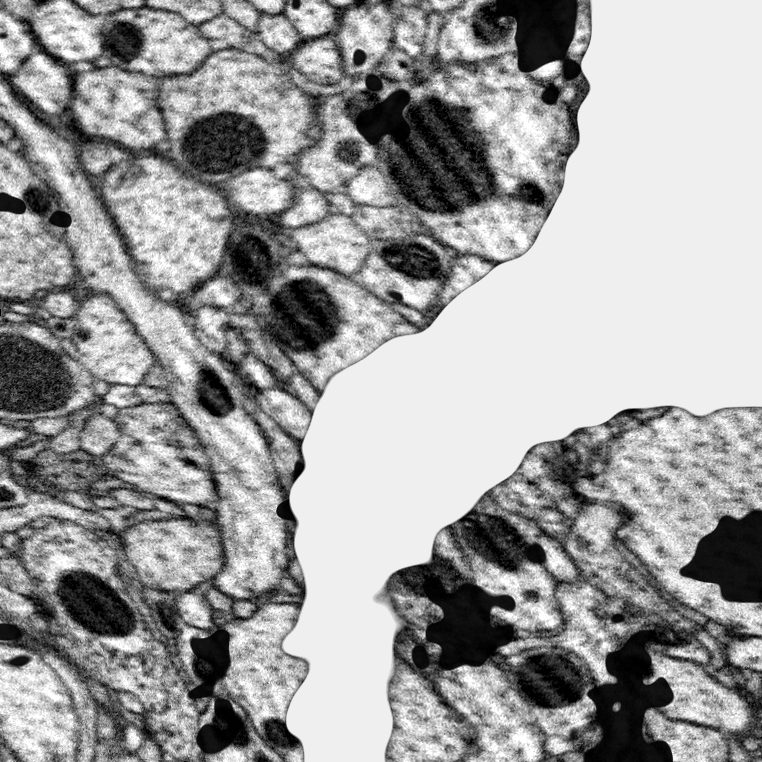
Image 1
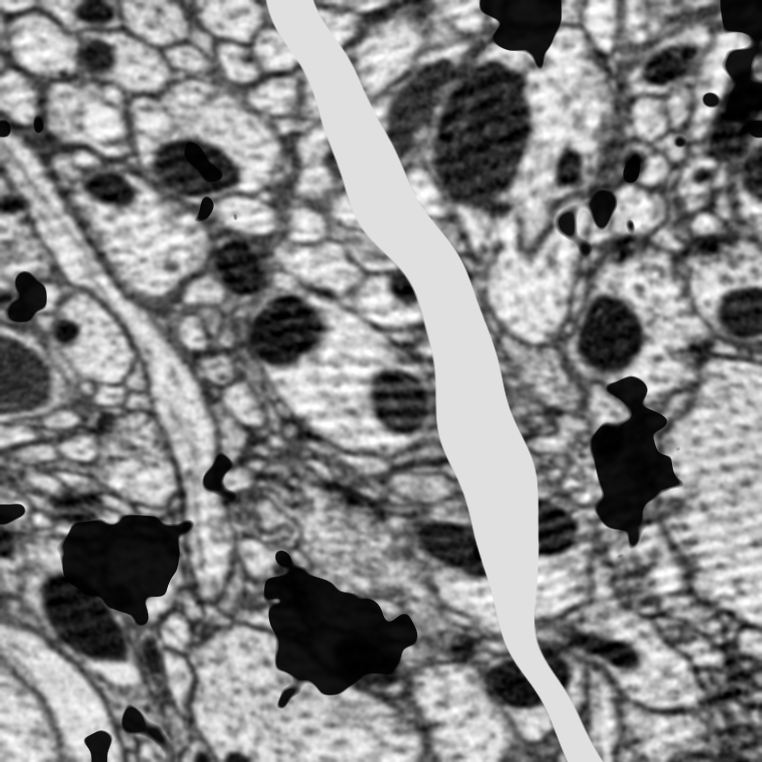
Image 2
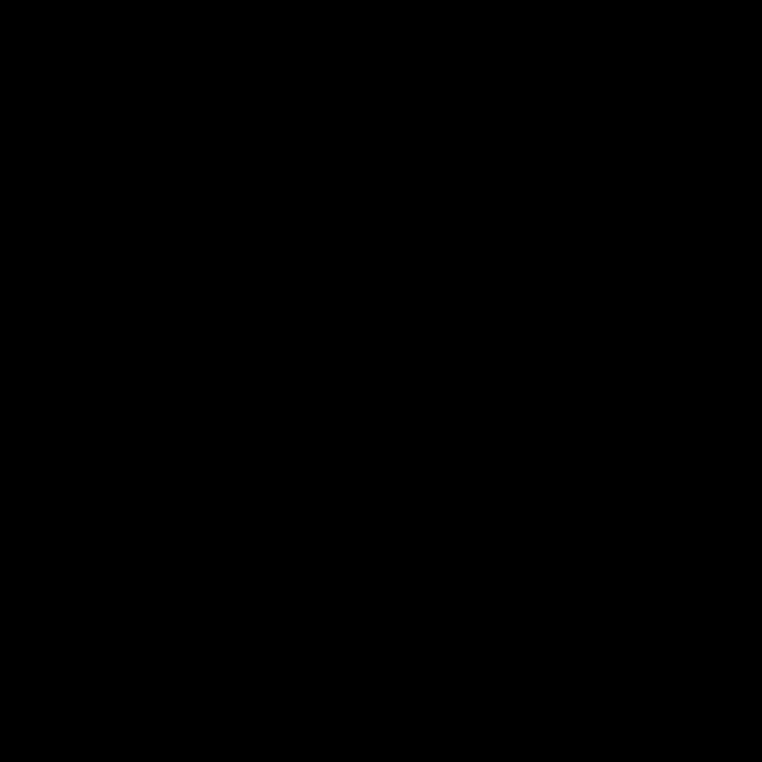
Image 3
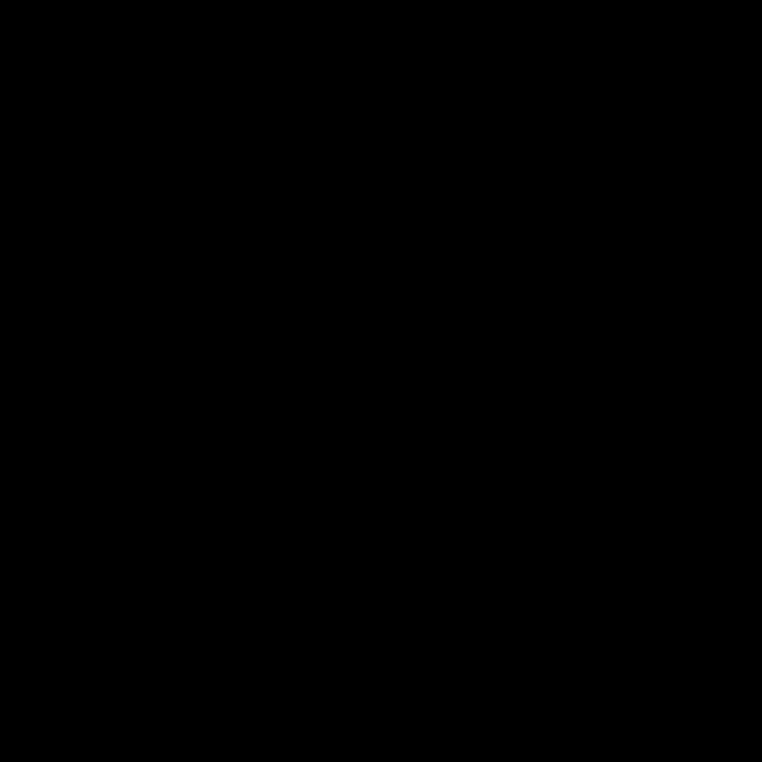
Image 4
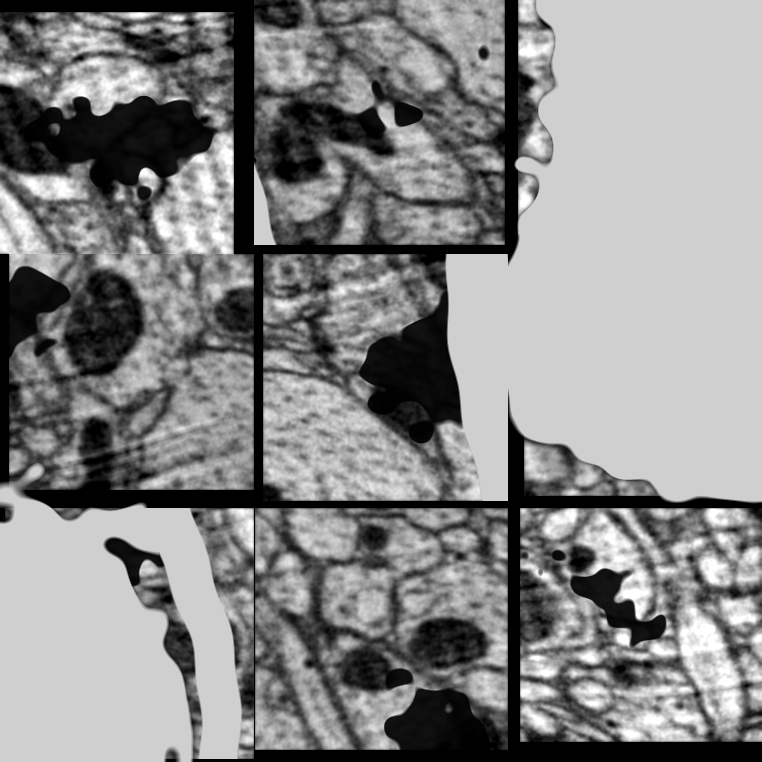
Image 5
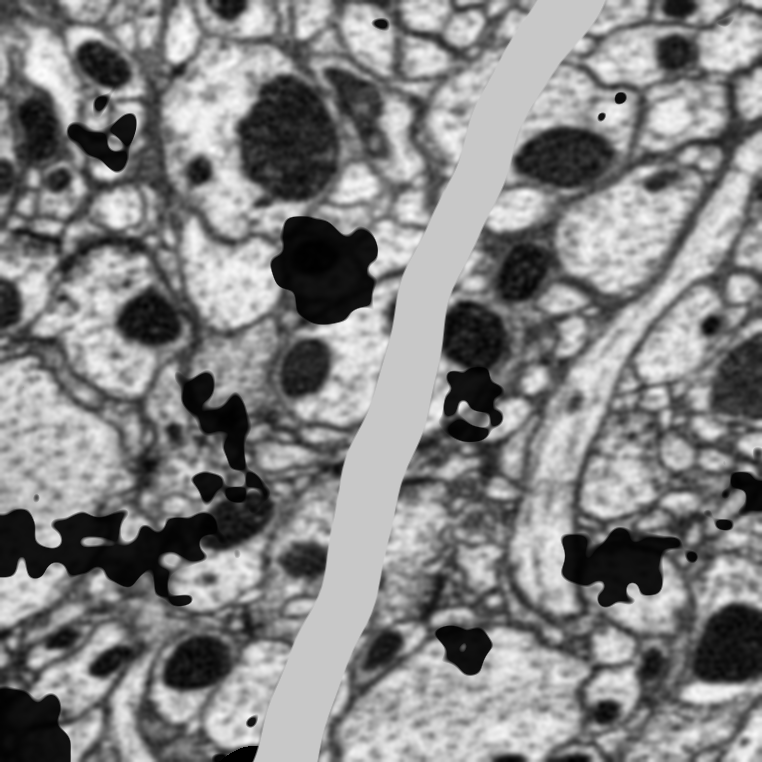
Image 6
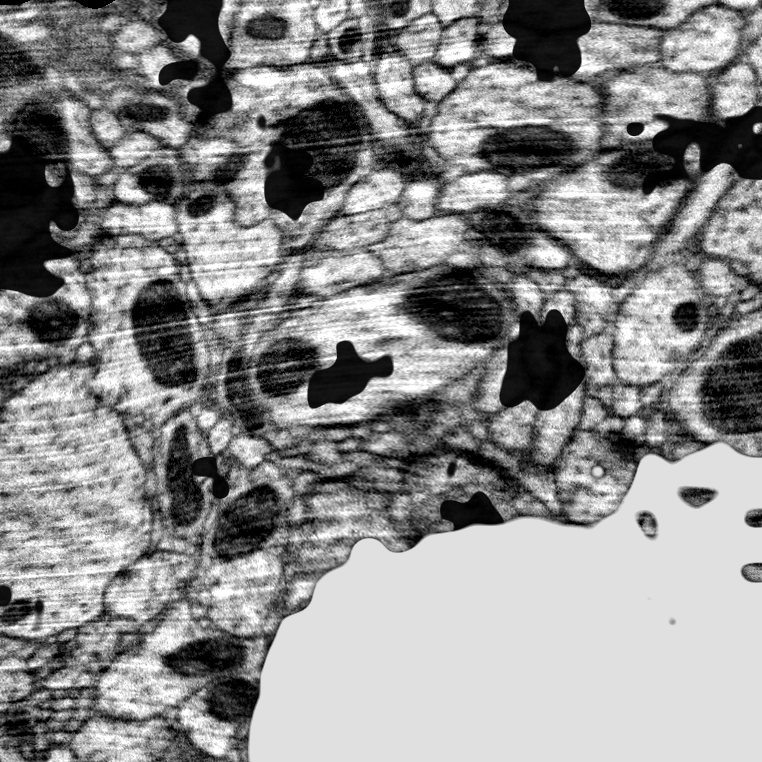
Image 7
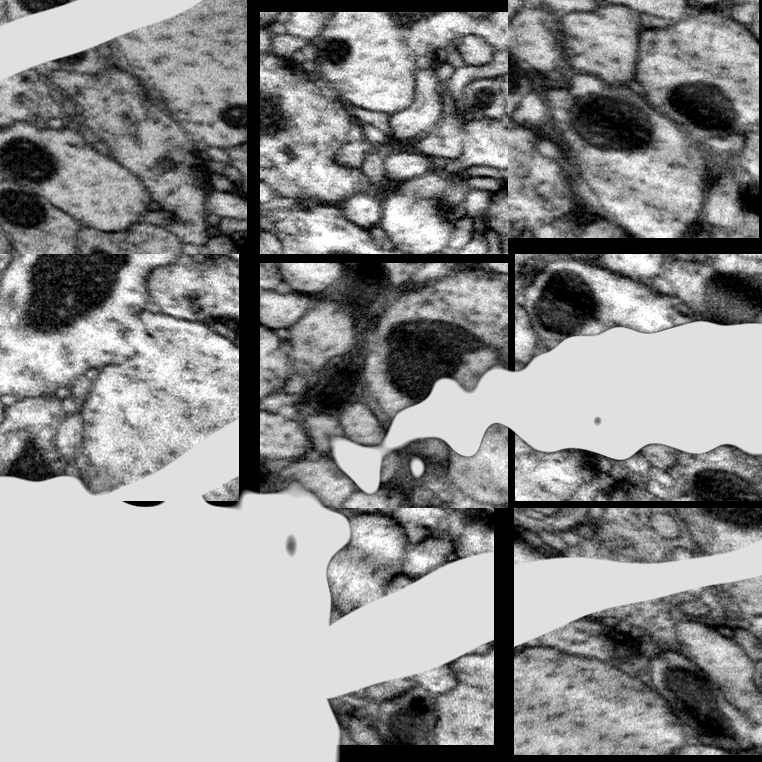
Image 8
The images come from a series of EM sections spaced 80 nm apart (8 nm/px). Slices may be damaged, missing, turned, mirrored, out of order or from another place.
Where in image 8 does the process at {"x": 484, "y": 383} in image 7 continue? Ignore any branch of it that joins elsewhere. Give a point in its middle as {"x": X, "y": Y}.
{"x": 521, "y": 340}

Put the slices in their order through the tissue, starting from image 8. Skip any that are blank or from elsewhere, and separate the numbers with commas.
8, 7, 5, 2, 6, 1

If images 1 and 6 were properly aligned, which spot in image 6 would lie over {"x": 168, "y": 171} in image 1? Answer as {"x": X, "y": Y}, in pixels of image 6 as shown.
{"x": 625, "y": 179}

